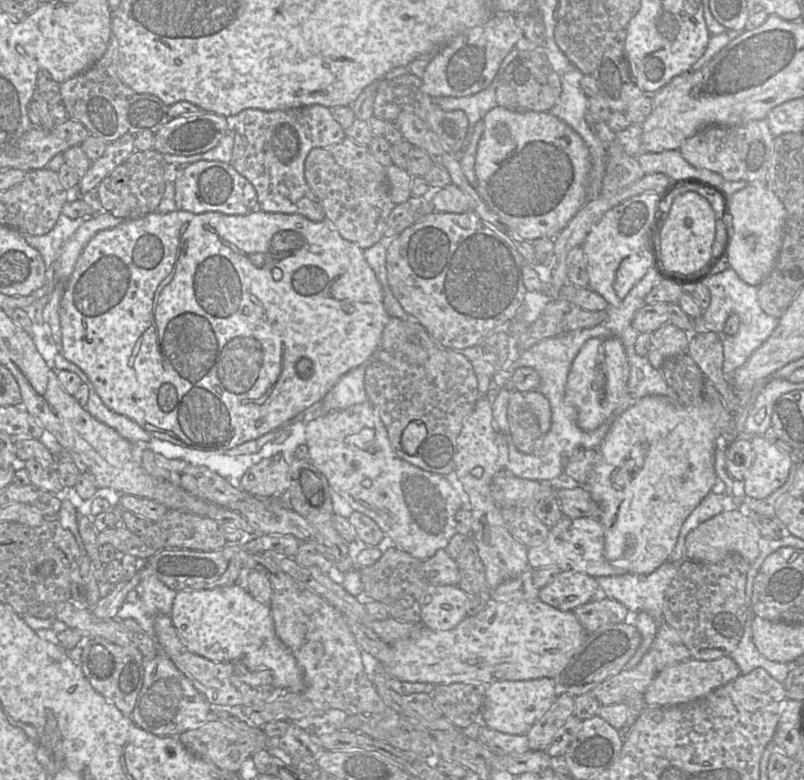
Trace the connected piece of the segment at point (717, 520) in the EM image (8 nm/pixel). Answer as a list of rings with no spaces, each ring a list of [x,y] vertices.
[[[729,507],[715,517],[701,523],[686,537],[686,558],[692,561],[717,564],[730,554],[738,554],[749,564],[759,556],[762,535],[744,508]]]

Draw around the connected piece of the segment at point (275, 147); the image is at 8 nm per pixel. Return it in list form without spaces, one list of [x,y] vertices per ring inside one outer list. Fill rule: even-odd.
[[[319,104],[274,111],[246,109],[234,117],[234,146],[229,164],[254,187],[257,194],[257,210],[300,214],[310,221],[321,222],[326,218],[325,210],[306,182],[304,163],[313,148],[338,144],[345,137],[345,130],[334,119],[331,109]]]

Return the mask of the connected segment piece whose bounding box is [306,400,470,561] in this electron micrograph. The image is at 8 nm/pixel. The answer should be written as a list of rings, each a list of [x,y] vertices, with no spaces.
[[[369,400],[364,403],[355,404],[343,410],[326,413],[310,421],[306,425],[306,445],[308,446],[310,453],[310,462],[326,476],[330,488],[341,495],[355,511],[361,512],[373,519],[385,533],[385,536],[389,536],[394,541],[395,547],[404,550],[421,561],[433,556],[437,550],[445,549],[447,547],[451,538],[457,532],[455,527],[456,512],[462,507],[470,509],[470,499],[468,494],[464,490],[464,493],[462,493],[460,497],[447,476],[423,470],[400,458],[396,454],[390,443],[387,429],[379,415],[379,412]]]

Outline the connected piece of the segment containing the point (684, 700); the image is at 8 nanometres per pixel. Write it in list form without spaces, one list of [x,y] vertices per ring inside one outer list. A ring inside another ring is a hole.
[[[730,656],[712,661],[690,658],[671,664],[659,672],[645,691],[644,700],[647,705],[674,706],[687,704],[734,681],[740,674],[739,666]]]

